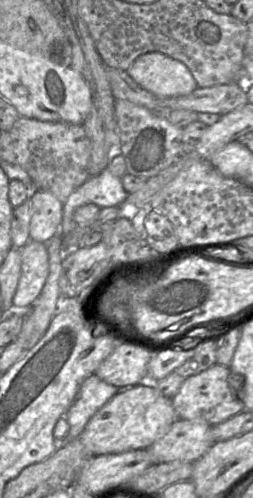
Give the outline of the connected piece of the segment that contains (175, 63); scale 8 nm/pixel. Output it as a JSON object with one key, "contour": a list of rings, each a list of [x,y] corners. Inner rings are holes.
{"contour":[[[161,52],[140,55],[126,71],[141,87],[158,96],[187,95],[198,88],[184,63]]]}

